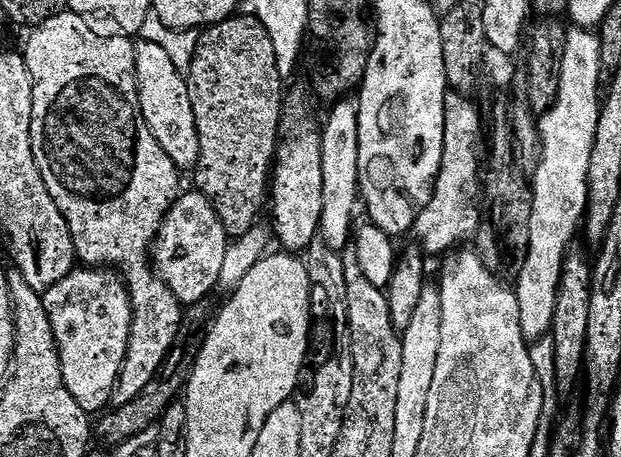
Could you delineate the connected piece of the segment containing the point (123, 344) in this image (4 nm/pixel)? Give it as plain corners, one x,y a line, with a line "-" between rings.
77,266
62,278
62,282
50,286
43,297
58,342
66,390
74,394
74,402
78,402
84,412
103,413
109,407
112,391
120,377
132,333
128,285
119,272
107,267

